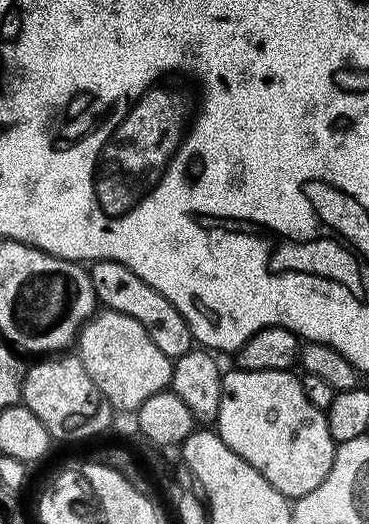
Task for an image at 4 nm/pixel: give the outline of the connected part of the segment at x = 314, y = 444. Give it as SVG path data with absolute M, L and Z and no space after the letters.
M238 367L232 368L232 370L232 373L229 373L229 371L223 373L223 382L221 383L221 407L219 408L219 415L217 418L217 432L220 439L222 439L222 441L227 444L230 449L232 449L233 451L237 451L237 455L241 455L241 459L245 459L245 463L249 463L250 465L252 465L252 467L255 468L255 470L257 470L258 473L263 478L265 478L265 480L267 480L267 482L269 482L270 485L273 486L274 489L277 490L283 497L288 499L298 499L304 497L305 495L309 495L309 491L313 491L314 489L316 489L317 486L319 486L325 479L325 475L329 475L329 471L333 467L333 459L335 458L337 443L329 435L329 423L327 422L326 412L324 412L324 410L322 409L318 409L317 407L313 407L313 403L309 403L309 399L305 399L305 391L301 387L299 377L296 376L294 372L284 371L282 369L279 371L245 371L244 369Z

